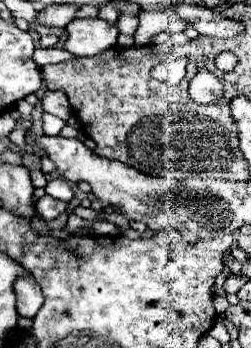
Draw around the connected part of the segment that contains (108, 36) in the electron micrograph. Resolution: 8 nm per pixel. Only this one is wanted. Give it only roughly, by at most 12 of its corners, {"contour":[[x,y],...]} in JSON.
{"contour":[[103,18],[67,24],[65,50],[93,56],[117,44],[119,30]]}

